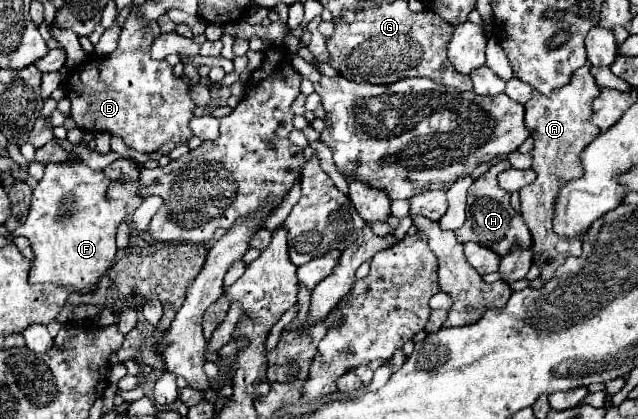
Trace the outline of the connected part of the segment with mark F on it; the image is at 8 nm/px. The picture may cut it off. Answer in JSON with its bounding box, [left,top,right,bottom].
[16,163,128,295]

